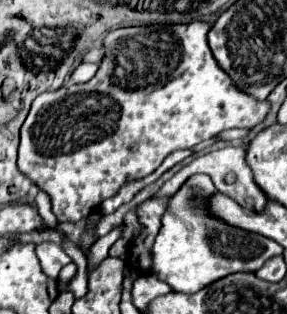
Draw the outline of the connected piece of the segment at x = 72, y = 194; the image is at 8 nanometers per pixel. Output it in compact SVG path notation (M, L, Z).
M194 21L188 25L150 25L124 27L110 31L104 39L106 57L98 73L82 85L64 85L66 93L58 101L58 89L38 95L20 129L18 167L20 173L48 193L52 213L62 221L86 219L100 203L124 185L124 179L142 179L160 167L168 153L192 149L200 141L216 137L232 127L252 129L270 111L270 101L258 101L240 91L230 75L214 59L206 35L208 23Z

